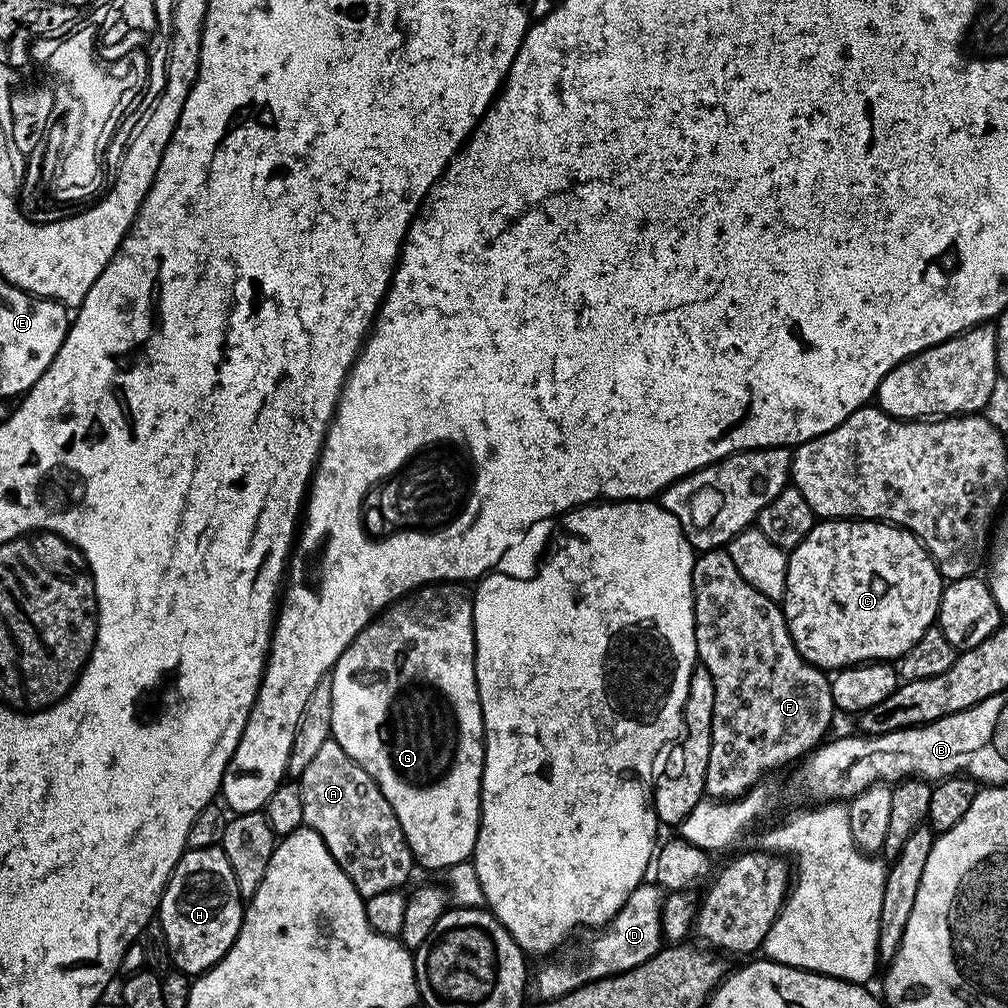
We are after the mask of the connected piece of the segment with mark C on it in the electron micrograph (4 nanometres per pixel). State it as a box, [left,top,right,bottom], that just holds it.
[782,518,945,670]

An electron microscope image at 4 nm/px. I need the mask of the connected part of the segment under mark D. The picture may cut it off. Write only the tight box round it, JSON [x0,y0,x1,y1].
[534,882,664,1001]

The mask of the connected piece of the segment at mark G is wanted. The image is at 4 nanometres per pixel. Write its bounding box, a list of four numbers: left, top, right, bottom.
[330,582,484,870]

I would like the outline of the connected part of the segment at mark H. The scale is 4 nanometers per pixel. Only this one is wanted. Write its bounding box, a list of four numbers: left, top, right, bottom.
[158,846,245,974]

